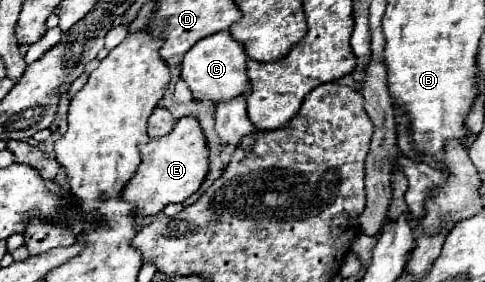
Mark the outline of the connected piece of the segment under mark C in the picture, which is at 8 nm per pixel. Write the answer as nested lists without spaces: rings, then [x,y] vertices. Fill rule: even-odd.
[[[222,31],[212,37],[204,37],[202,41],[198,41],[198,45],[194,45],[194,49],[190,49],[190,53],[184,55],[182,79],[190,87],[196,101],[204,99],[212,103],[230,101],[232,97],[240,97],[250,91],[250,81],[246,77],[246,63],[248,57],[242,45],[238,45],[238,41],[234,41],[234,37],[228,31]]]

